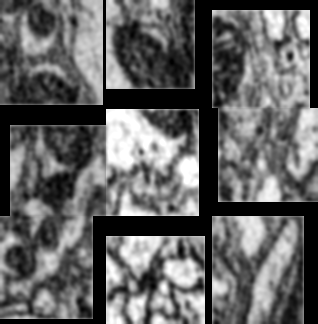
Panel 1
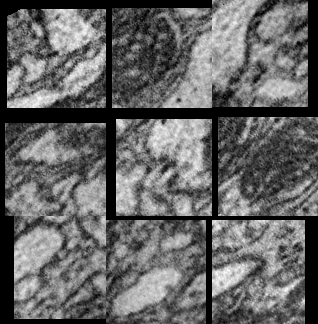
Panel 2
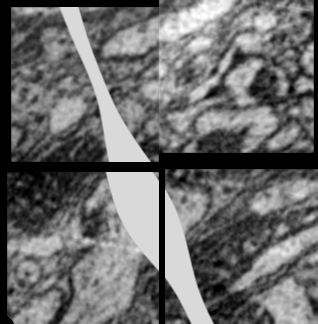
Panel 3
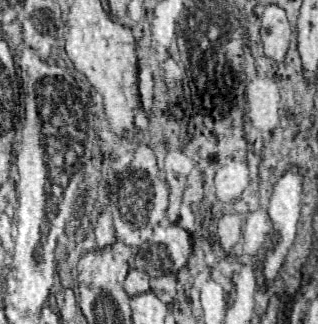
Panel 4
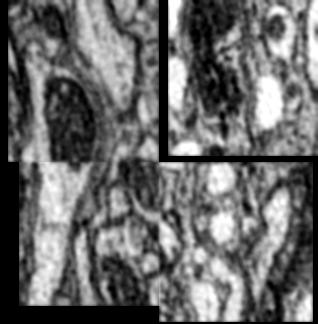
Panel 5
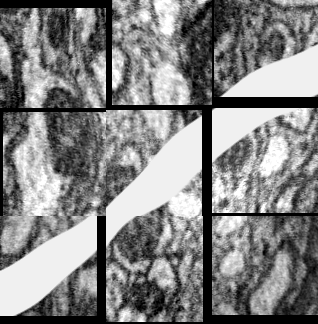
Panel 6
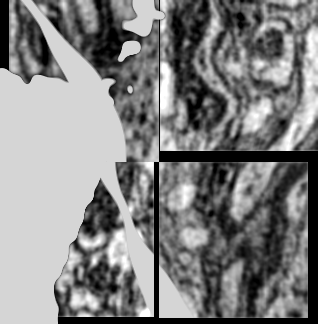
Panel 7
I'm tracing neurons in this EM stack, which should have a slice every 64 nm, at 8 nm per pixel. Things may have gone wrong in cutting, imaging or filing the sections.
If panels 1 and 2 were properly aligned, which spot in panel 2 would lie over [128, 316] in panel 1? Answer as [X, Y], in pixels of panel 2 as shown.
[45, 216]

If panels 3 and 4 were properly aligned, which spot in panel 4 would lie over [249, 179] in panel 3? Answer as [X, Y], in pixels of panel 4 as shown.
[112, 192]

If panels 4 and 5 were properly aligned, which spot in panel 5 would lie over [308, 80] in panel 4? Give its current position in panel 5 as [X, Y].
[316, 74]

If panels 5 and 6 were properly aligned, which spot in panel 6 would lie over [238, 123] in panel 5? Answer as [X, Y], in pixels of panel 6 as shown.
[248, 173]

